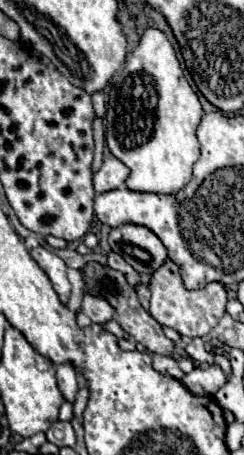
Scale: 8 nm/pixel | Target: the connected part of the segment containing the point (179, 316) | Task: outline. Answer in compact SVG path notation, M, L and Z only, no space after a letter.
M166 259L150 277L150 315L162 325L186 337L204 337L226 313L226 289L222 283L208 283L202 289L190 291L180 279L180 271L172 259Z

